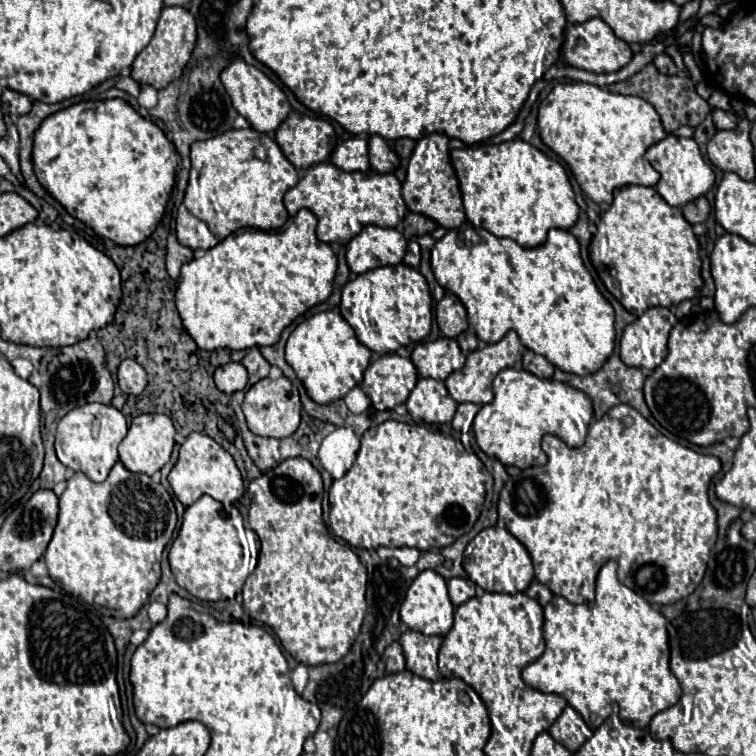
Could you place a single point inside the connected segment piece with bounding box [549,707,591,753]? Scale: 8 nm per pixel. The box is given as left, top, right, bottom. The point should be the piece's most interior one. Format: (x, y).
(569, 730)

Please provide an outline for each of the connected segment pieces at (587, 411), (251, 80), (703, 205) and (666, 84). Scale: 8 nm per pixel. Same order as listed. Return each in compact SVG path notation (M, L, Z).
M503 369L501 373L497 373L497 377L493 381L493 393L495 393L495 399L491 403L483 405L473 421L477 445L481 447L481 451L485 455L499 459L503 465L515 465L519 469L527 469L533 465L543 465L541 437L545 433L553 433L553 435L561 437L571 447L583 445L589 421L593 419L593 403L579 389L573 389L571 385L565 385L561 381L541 379L523 369Z
M237 57L229 67L225 67L221 71L221 81L231 97L233 107L239 111L239 115L243 115L253 129L257 129L259 133L273 133L279 123L289 115L289 101L287 95L257 67L247 65L243 61L243 57Z
M699 197L687 205L681 207L683 217L693 225L693 223L705 223L709 217L709 201L705 197Z
M653 63L645 65L645 67L643 67L639 73L635 73L633 77L629 77L629 79L625 79L625 81L619 81L619 83L613 83L609 89L611 89L613 93L637 95L637 97L649 101L649 103L657 109L657 113L661 115L663 127L665 127L665 131L669 131L669 133L677 131L681 125L689 125L689 127L695 129L695 127L701 125L703 119L711 113L709 103L697 95L695 85L693 85L693 81L691 81L689 77L679 77L679 75L669 77L669 75L663 75L663 73L659 73L659 71L655 69Z

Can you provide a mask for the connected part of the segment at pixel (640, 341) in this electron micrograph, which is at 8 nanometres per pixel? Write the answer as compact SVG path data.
M665 307L647 309L623 331L621 361L637 369L655 369L667 357L667 339L675 325L675 315Z

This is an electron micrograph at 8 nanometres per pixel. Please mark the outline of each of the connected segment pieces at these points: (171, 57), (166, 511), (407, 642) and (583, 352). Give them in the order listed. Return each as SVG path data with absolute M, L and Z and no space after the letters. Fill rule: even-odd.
M163 7L153 39L133 61L131 77L137 83L145 83L155 89L165 89L165 85L169 85L171 81L181 77L181 73L195 49L195 41L197 41L195 17L183 7Z
M115 463L109 477L101 483L95 483L77 471L67 481L65 493L59 497L59 523L43 555L49 567L49 577L61 589L81 597L92 606L119 609L123 617L133 617L147 603L147 597L161 579L159 561L163 549L173 537L175 521L177 515L171 495L149 475L131 473L123 463Z
M407 629L401 635L399 643L401 643L403 653L405 653L407 669L411 673L417 673L419 677L425 677L429 681L437 681L437 677L439 677L437 653L439 653L439 647L443 643L443 637L439 637L439 635L425 637L417 631Z
M471 223L447 231L431 251L431 269L437 283L459 297L467 307L469 325L485 343L497 343L513 329L525 347L547 357L555 367L575 375L597 371L615 347L613 307L599 293L591 273L581 261L577 239L565 229L551 229L543 245L521 247L513 239L499 239L487 229L475 229Z

